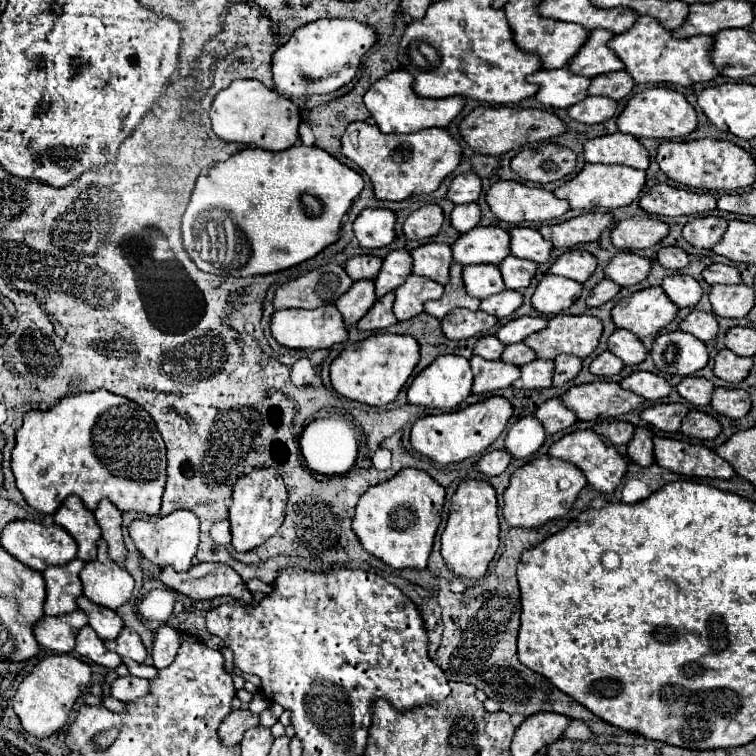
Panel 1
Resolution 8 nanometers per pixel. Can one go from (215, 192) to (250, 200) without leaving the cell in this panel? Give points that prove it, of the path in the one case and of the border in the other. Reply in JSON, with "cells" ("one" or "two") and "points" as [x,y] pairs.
{"cells":"one","points":[[234,192]]}

